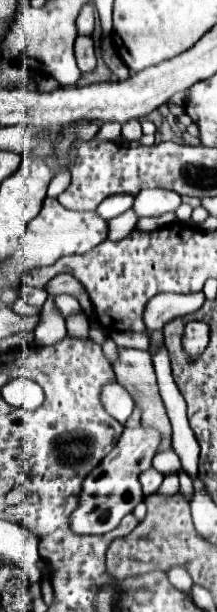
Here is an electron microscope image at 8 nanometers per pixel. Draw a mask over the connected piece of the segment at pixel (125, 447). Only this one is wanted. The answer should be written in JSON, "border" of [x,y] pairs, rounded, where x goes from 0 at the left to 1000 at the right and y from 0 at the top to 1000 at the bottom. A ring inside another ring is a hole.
{"border":[[[576,699],[539,729],[429,765],[382,784],[382,801],[364,827],[318,846],[318,866],[346,873],[484,873],[548,859],[576,840],[604,840],[613,830],[659,820],[659,804],[641,791],[641,775],[696,761],[696,752],[724,739],[724,706],[641,699]]]}

